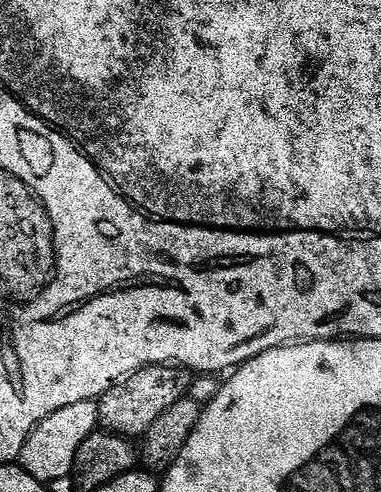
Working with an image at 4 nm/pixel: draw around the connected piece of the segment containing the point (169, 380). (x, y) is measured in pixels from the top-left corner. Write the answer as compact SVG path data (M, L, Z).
M153 364L136 369L133 374L124 375L121 382L104 393L102 399L102 426L114 434L133 440L143 439L144 433L173 404L178 404L188 393L193 375L184 367L175 364Z

